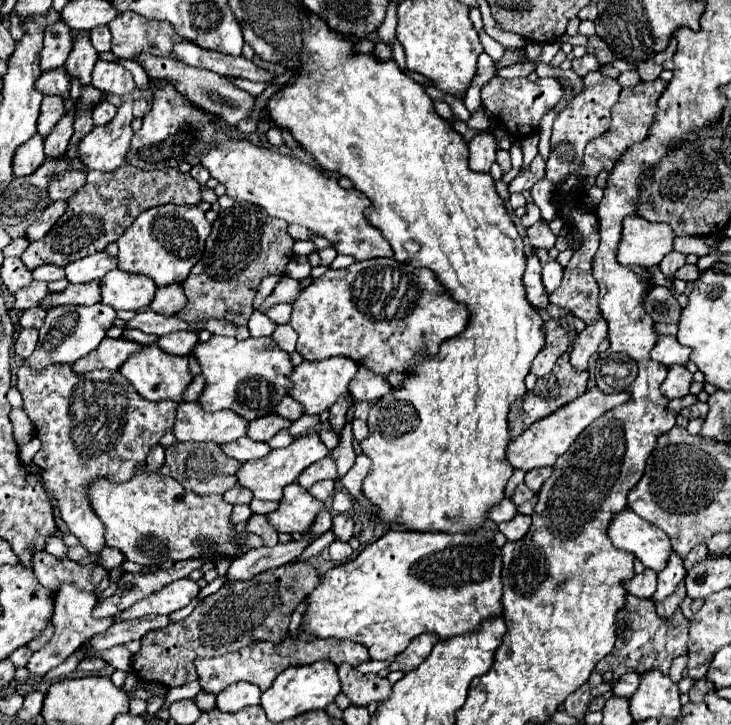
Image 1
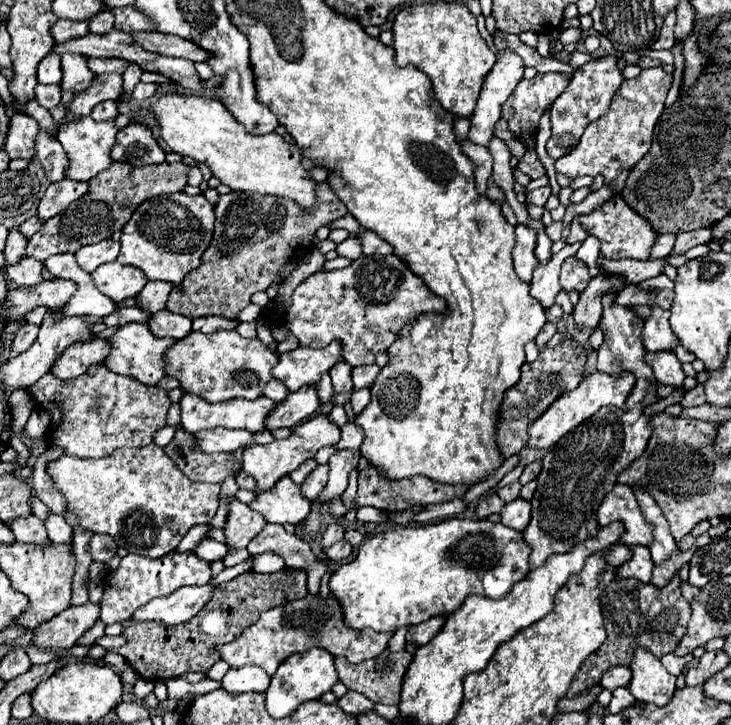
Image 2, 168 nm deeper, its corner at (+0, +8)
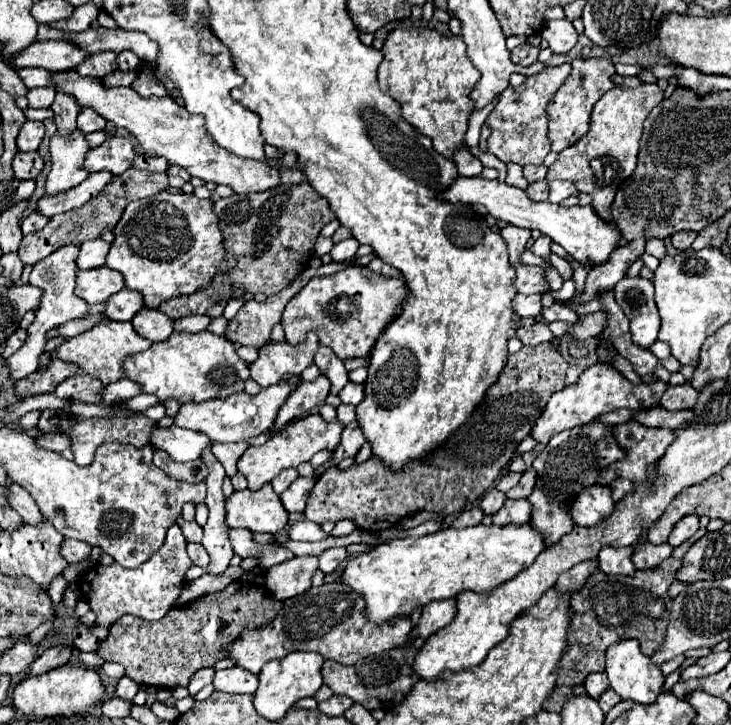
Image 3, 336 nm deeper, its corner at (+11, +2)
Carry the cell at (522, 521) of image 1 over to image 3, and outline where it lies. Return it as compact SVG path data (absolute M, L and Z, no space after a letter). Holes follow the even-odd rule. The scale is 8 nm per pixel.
M506 500L504 506L492 516L494 524L506 526L506 524L526 524L530 522L532 506L528 500Z

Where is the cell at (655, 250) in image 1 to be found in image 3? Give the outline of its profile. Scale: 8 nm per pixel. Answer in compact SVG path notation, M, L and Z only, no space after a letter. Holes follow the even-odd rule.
M458 176L446 190L440 192L440 198L452 204L456 202L482 204L498 220L504 220L520 228L530 228L530 230L538 228L542 234L550 236L556 244L560 244L578 262L588 262L588 264L606 262L620 240L620 232L614 228L614 224L612 222L608 224L596 218L596 212L592 210L592 206L562 208L552 202L534 202L526 196L524 190L508 186L506 182L500 182L500 180L486 180L482 176L474 176L474 178Z

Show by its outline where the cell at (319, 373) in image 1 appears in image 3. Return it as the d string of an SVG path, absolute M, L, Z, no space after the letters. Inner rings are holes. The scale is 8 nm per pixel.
M310 332L300 344L268 342L258 350L258 360L250 364L250 378L266 388L288 374L300 376L302 370L314 362L318 346L320 342L314 332Z

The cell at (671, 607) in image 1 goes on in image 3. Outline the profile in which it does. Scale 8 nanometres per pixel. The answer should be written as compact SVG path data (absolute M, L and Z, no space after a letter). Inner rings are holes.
M650 542L634 544L632 562L638 570L648 570L648 568L656 568L670 554L672 554L672 546L668 542L664 542L664 544L650 544Z

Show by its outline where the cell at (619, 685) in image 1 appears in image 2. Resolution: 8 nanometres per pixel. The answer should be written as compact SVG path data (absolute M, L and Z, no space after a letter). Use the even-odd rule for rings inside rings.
M615 666L615 668L609 668L603 678L601 678L601 686L607 688L607 690L615 690L619 686L627 686L631 680L631 672L627 666Z

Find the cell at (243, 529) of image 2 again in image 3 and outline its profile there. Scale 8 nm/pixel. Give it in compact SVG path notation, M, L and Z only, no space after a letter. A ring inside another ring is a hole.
M206 448L200 456L204 464L208 466L208 476L206 476L206 504L210 508L210 518L208 524L204 526L204 538L202 546L210 554L210 564L208 564L208 574L220 574L228 568L230 558L234 556L234 550L228 542L228 526L224 526L224 494L222 494L222 480L226 476L222 464L214 458L212 450Z

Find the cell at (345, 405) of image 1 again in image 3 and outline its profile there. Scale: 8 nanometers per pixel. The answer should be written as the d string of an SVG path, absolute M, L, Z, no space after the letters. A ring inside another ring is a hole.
M328 346L318 348L318 352L314 356L314 364L332 382L332 388L330 388L332 394L338 394L344 388L344 384L348 382L348 372L344 368L344 362Z

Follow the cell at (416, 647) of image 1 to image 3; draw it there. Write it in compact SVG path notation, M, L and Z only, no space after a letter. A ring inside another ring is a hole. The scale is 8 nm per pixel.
M448 598L448 602L430 602L424 606L420 622L412 630L412 636L416 638L428 638L446 624L450 624L456 616L456 598Z

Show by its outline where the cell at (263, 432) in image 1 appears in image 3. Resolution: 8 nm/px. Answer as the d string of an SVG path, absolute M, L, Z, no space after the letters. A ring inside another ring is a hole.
M318 376L314 382L300 382L300 386L288 396L286 404L278 412L274 428L280 430L294 418L306 416L314 406L324 404L324 398L330 394L330 382L324 376Z

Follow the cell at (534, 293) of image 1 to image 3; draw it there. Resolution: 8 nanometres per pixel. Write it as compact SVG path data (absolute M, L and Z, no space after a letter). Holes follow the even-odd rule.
M504 226L504 228L500 230L500 234L502 234L502 238L506 240L512 266L518 266L518 264L520 264L518 256L526 250L526 242L528 242L528 238L530 238L530 230L516 228L516 226Z

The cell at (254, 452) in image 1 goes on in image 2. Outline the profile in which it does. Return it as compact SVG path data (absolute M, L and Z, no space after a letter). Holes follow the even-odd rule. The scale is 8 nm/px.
M213 428L201 434L195 434L199 440L199 448L203 452L235 452L241 446L255 444L255 436L247 430L227 430L227 428Z

